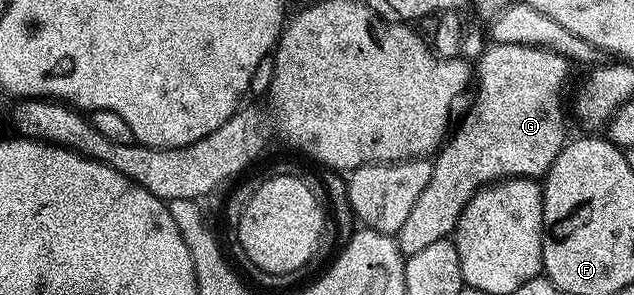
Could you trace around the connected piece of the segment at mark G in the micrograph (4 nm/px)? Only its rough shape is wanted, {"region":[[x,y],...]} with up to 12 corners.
{"region":[[491,43],[397,235],[448,240],[483,186],[546,178],[572,62]]}

